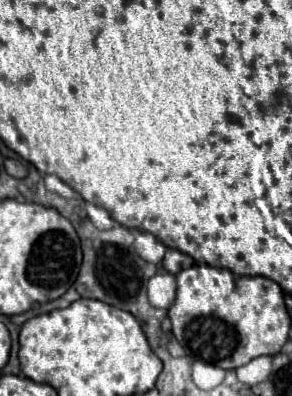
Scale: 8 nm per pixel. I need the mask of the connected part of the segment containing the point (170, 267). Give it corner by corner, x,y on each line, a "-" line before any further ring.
167,250
165,258
163,258
163,268
171,274
177,274
181,270
181,262
183,262
183,254
179,250

